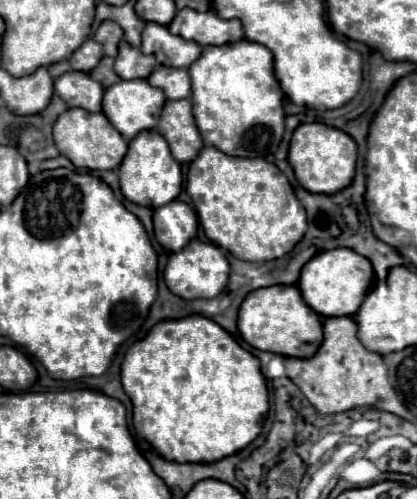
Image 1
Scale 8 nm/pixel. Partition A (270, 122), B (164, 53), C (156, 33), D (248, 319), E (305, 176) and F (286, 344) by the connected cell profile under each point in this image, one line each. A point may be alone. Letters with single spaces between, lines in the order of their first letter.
A
B C
D F
E

